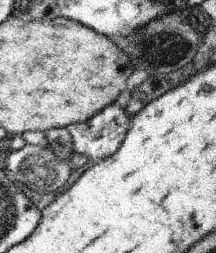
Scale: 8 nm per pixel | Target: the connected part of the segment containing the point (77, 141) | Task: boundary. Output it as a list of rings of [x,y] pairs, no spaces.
[[[110,103],[84,123],[65,127],[72,141],[72,151],[87,159],[104,159],[111,156],[128,131],[129,118],[116,103]]]

